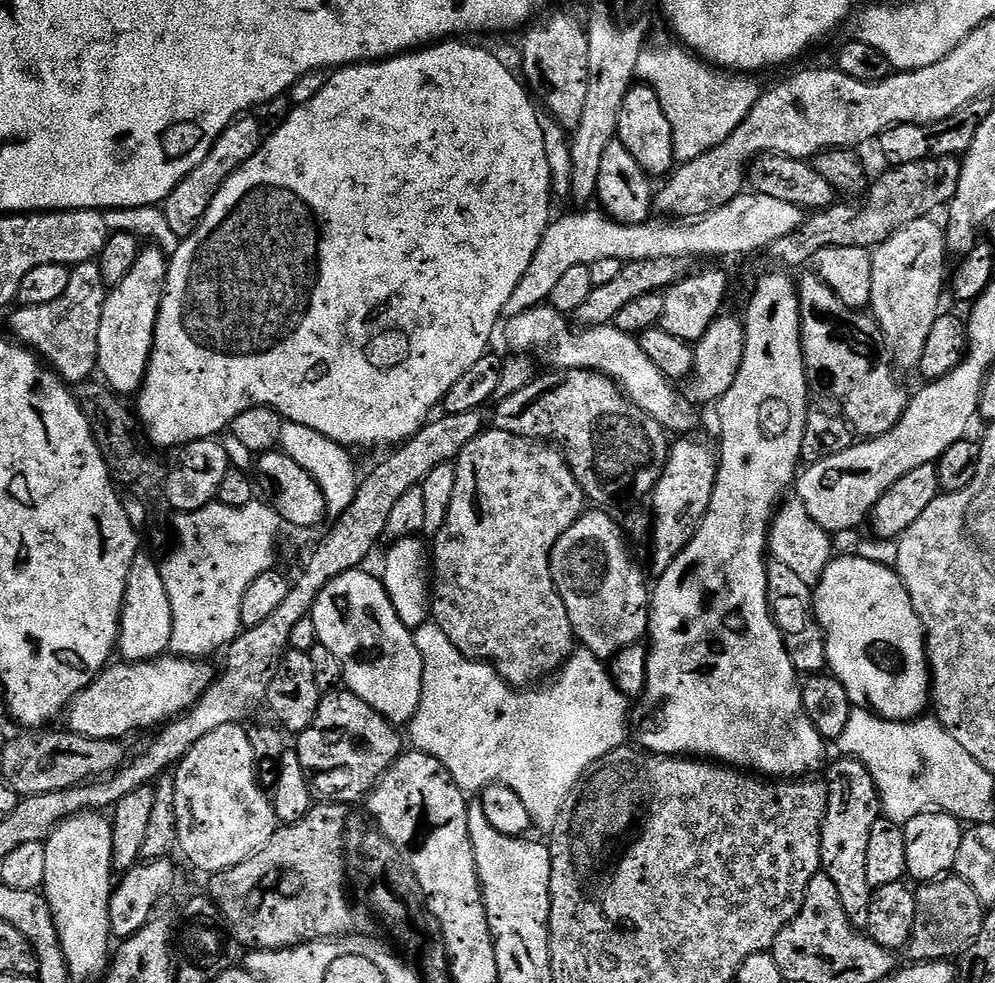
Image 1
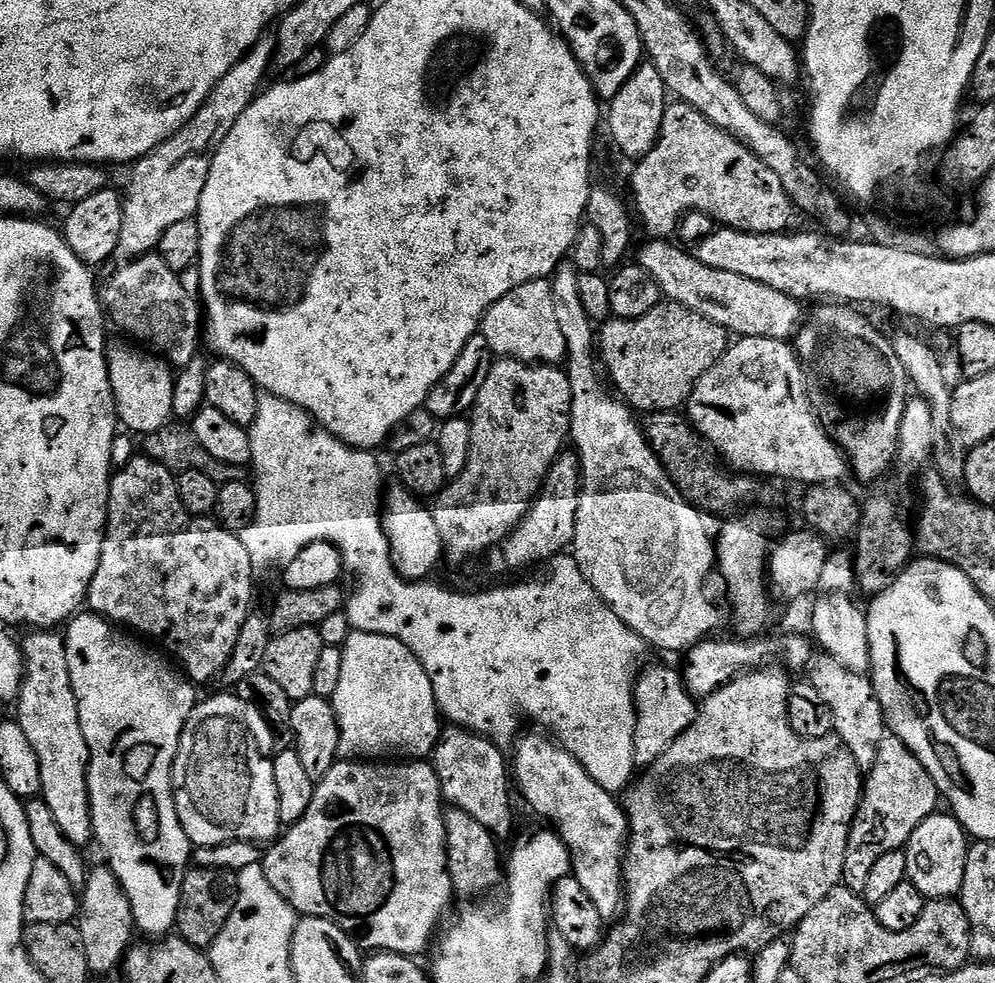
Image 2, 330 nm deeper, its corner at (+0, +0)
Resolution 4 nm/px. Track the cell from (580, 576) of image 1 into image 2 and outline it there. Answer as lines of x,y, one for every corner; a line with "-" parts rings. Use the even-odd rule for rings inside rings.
664,664
645,667
636,688
636,737
634,754
637,765
651,766
696,720
697,701
684,684
683,675

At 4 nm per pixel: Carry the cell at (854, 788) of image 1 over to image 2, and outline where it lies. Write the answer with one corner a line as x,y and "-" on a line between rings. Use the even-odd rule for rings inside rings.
885,735
878,750
878,762
867,773
864,797
860,799
860,808
852,823
846,848
843,887
864,893
870,870
878,863
878,858
901,851
914,830
918,830
926,818
937,815
939,804
942,804
940,791
926,766
918,762
918,758
897,736

